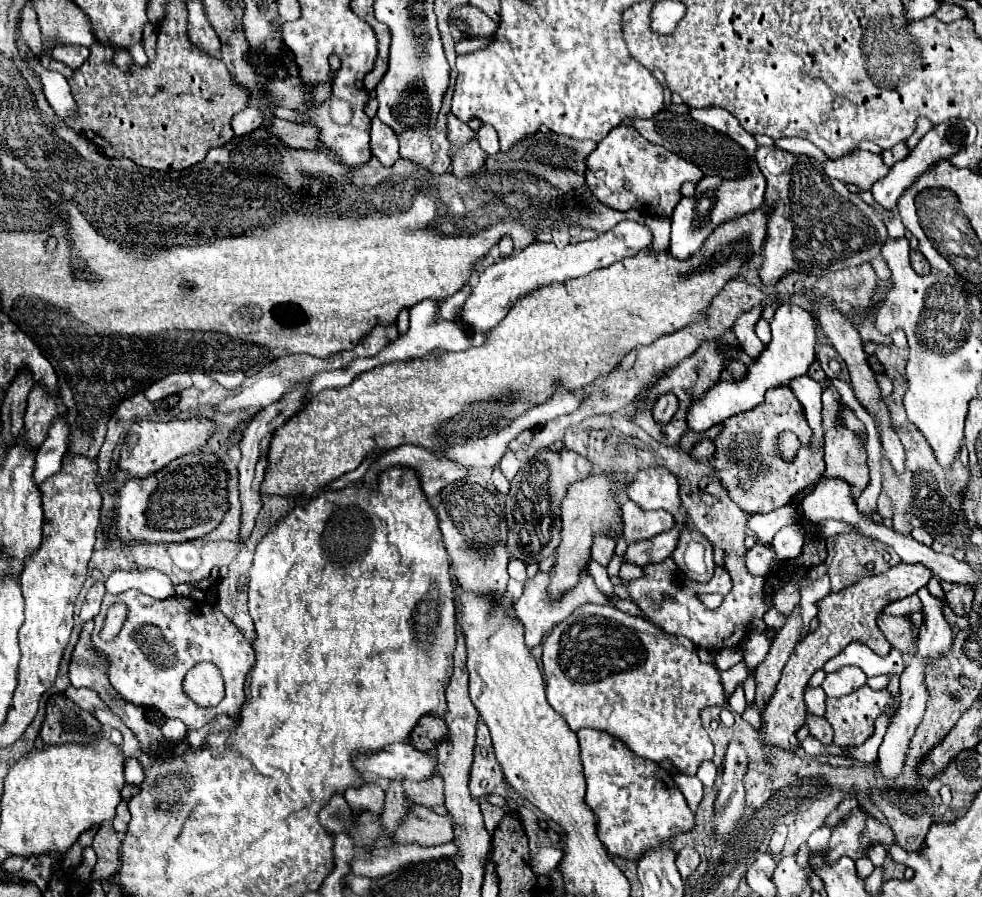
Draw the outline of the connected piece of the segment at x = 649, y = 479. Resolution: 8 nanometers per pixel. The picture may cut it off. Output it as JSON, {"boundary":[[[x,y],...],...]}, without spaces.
{"boundary":[[[665,466],[637,470],[633,482],[627,486],[627,496],[645,510],[671,508],[671,512],[675,512],[675,520],[683,520],[683,516],[687,516],[681,510],[679,478]]]}

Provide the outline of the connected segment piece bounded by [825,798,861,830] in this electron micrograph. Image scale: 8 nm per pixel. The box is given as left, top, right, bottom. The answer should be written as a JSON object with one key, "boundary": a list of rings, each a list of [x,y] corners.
{"boundary":[[[845,798],[845,800],[825,818],[825,826],[831,828],[831,830],[837,828],[851,810],[861,810],[861,804],[859,804],[855,798]]]}

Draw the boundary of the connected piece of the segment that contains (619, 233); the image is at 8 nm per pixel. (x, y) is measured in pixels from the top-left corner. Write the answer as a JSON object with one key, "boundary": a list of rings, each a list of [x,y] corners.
{"boundary":[[[625,220],[625,222],[619,222],[615,228],[611,228],[609,232],[599,234],[593,240],[567,244],[565,248],[557,248],[553,242],[533,242],[527,248],[513,252],[511,256],[499,260],[497,264],[487,266],[479,274],[475,286],[471,288],[469,298],[459,308],[453,322],[461,330],[469,328],[473,332],[489,332],[507,316],[511,304],[515,304],[515,300],[523,296],[525,292],[533,292],[535,288],[541,288],[543,284],[563,282],[575,276],[585,276],[599,268],[607,268],[617,260],[635,256],[639,250],[649,246],[651,240],[653,240],[653,234],[645,224]]]}

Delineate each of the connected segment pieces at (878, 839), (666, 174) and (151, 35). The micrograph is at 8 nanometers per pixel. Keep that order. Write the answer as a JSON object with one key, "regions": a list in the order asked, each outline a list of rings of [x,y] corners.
{"regions":[[[[875,816],[865,818],[865,834],[861,838],[863,844],[891,844],[893,842],[893,830],[889,824],[883,824]]],[[[629,124],[615,126],[587,158],[587,186],[599,202],[615,210],[635,208],[647,216],[671,218],[673,208],[681,200],[681,184],[687,180],[699,182],[701,178],[703,172],[695,164],[667,148],[647,142]]],[[[145,24],[145,32],[143,32],[143,46],[145,46],[145,54],[149,56],[149,60],[153,60],[153,58],[155,58],[155,44],[157,44],[155,26],[153,26],[153,24]]]]}

